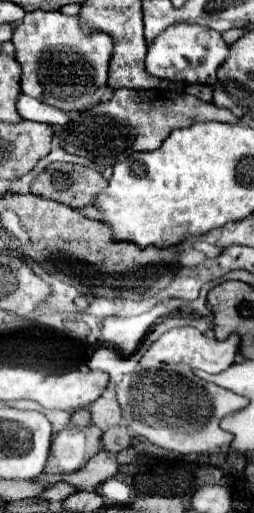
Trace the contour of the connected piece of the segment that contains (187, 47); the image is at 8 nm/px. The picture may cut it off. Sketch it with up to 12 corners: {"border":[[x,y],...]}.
{"border":[[176,24],[148,46],[146,72],[214,84],[228,44],[212,28]]}

